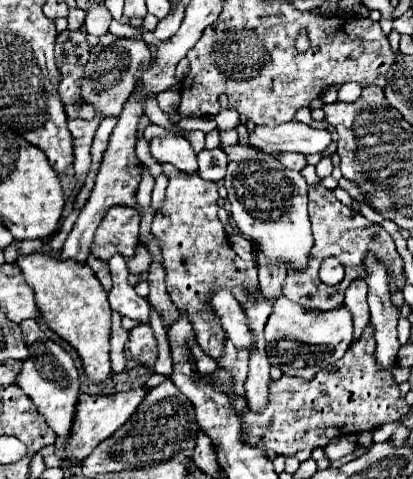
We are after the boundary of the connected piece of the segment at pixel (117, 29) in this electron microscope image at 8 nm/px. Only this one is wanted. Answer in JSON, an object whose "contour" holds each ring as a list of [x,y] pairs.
{"contour":[[[114,19],[110,23],[109,32],[118,37],[136,37],[137,39],[143,39],[139,29],[128,24],[121,24]]]}

